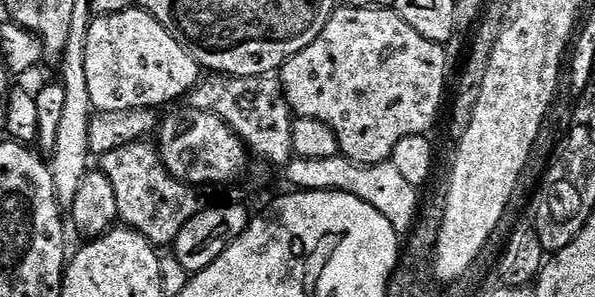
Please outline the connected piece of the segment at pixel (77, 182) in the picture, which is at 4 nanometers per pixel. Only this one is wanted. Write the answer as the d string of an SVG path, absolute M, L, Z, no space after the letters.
M67 52L62 55L61 60L63 60L64 74L61 77L61 83L66 90L65 108L61 124L59 124L57 144L51 165L60 203L71 204L90 171L89 158L91 159L93 154L91 124L95 116L95 107L86 81L86 57L84 54Z

